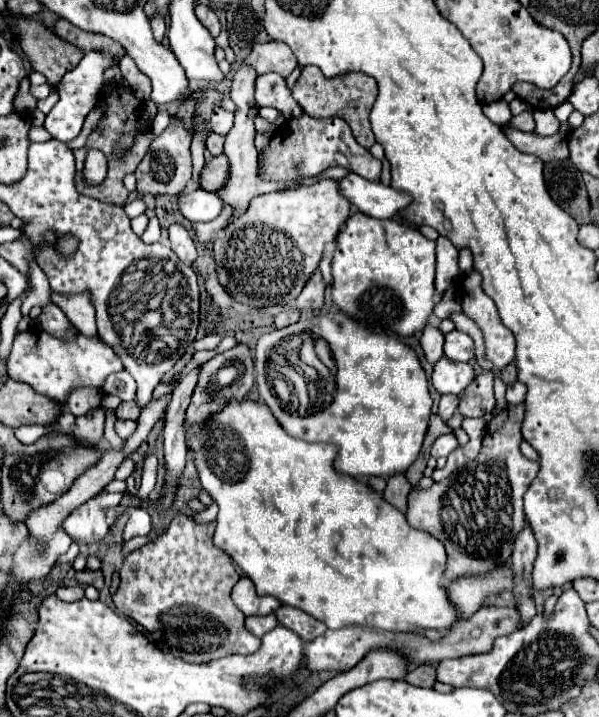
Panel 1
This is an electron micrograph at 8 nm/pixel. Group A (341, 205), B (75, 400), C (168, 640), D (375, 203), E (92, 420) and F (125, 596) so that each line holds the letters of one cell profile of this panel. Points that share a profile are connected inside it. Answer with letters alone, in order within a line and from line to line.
A
B
C F
D
E

